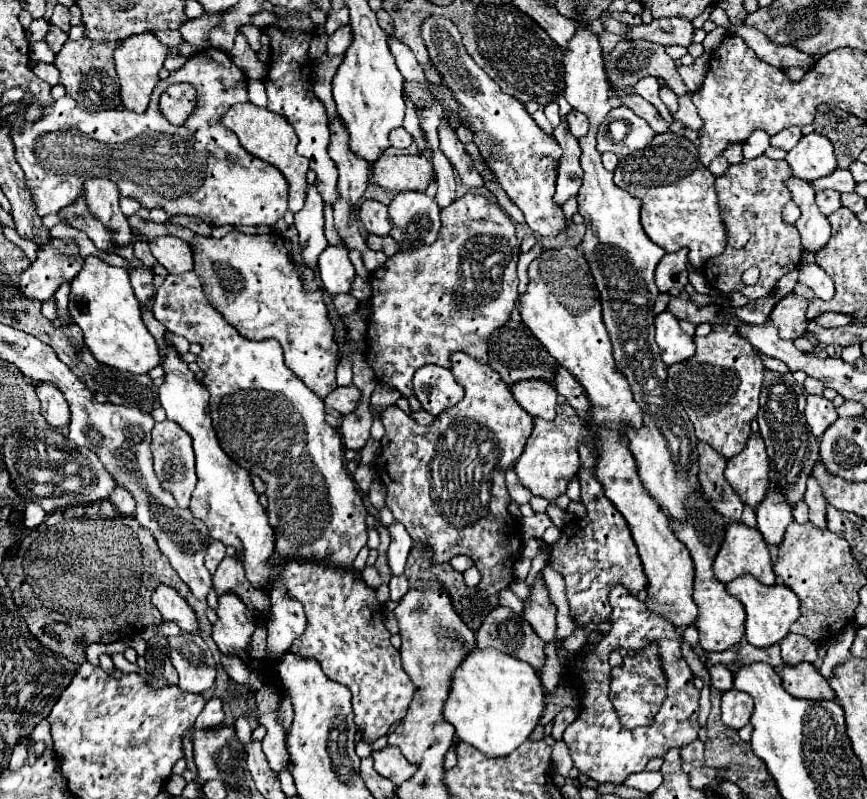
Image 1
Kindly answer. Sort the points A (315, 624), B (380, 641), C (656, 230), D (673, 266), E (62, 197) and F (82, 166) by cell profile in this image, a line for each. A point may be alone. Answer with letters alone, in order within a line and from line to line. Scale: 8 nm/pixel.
A B
C
D
E F

